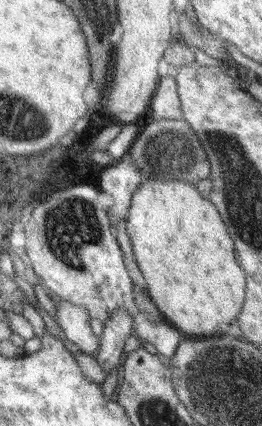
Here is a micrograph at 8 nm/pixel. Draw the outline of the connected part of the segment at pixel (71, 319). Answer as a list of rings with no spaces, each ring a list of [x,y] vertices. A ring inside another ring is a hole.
[[[57,296],[52,297],[53,301],[56,303],[55,314],[57,315],[57,323],[61,330],[64,331],[67,340],[73,343],[75,350],[79,350],[86,355],[91,356],[91,353],[95,352],[93,357],[96,355],[98,350],[98,337],[95,336],[93,330],[90,328],[90,315],[83,306],[74,306],[71,302],[63,300]]]

